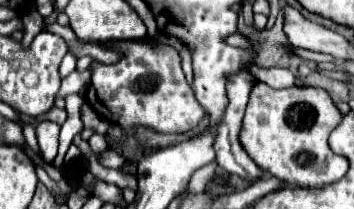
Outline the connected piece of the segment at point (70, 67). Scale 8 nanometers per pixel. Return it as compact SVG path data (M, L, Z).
M68 52L65 55L59 67L61 78L65 78L76 69L76 61L77 60L72 53Z

